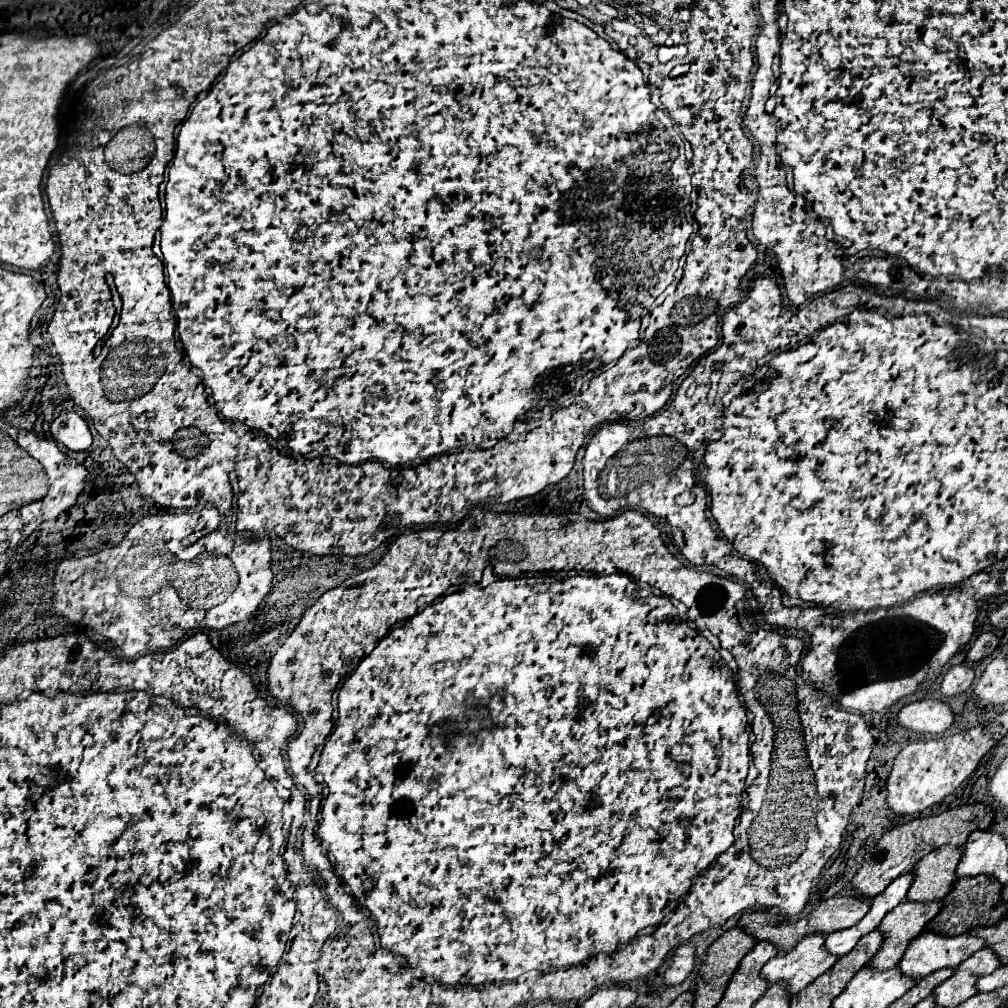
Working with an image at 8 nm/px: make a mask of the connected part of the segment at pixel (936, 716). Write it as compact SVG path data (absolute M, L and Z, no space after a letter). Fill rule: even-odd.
M915 700L899 710L897 720L913 732L941 734L953 724L953 712L941 700Z

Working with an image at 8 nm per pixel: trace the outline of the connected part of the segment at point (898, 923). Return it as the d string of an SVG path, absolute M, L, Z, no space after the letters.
M901 902L897 908L887 912L877 928L883 934L883 944L867 966L879 970L895 968L907 944L923 932L925 924L939 912L939 908L941 902Z

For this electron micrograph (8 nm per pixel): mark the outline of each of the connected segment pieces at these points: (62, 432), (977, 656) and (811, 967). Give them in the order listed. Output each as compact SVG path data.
M67 412L67 414L61 414L59 418L55 418L51 422L51 436L57 442L61 442L65 448L75 450L75 452L87 450L93 442L87 422L81 416L77 416L75 412Z
M983 632L983 634L977 636L975 644L967 650L967 656L965 658L969 662L979 662L985 656L989 656L997 646L999 646L999 638L993 632Z
M813 934L803 938L797 948L787 954L779 954L761 968L761 976L769 984L783 982L787 994L801 992L809 982L827 972L839 958L823 948L825 938Z

